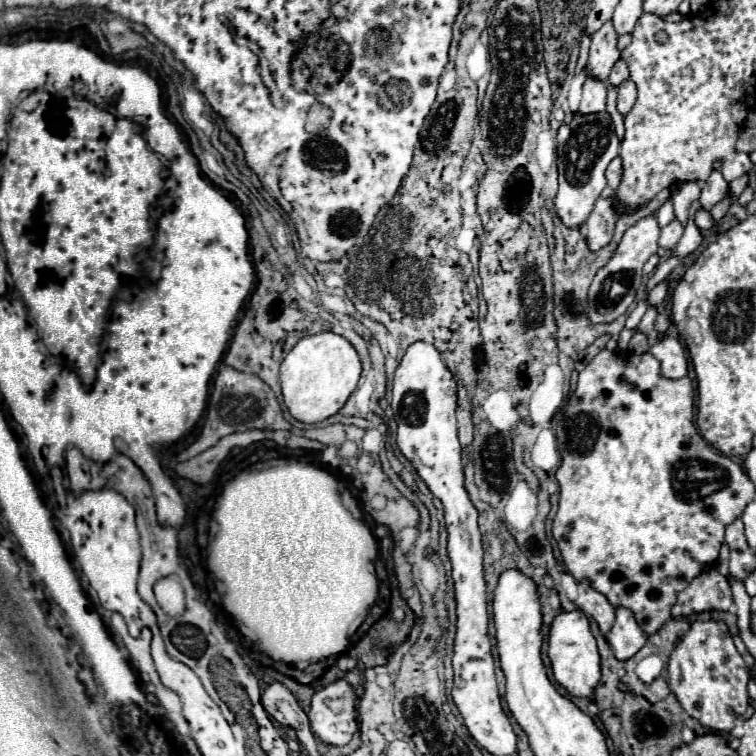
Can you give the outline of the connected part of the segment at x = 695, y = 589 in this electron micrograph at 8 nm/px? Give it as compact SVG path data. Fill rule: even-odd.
M715 567L705 569L693 583L679 595L671 615L681 617L681 615L693 615L709 609L717 611L729 611L733 605L733 595L731 587L725 575L721 575Z

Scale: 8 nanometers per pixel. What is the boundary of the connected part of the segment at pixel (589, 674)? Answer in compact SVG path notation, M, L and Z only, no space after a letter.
M561 611L553 619L549 635L549 659L553 665L553 677L559 685L563 685L573 697L593 697L601 681L601 655L597 649L597 641L591 633L589 617L583 611Z

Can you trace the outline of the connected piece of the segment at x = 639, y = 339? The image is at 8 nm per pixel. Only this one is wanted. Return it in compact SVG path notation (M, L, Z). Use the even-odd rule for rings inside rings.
M635 333L629 341L629 349L631 351L637 351L637 353L647 353L649 351L649 343L647 343L647 337L643 333Z

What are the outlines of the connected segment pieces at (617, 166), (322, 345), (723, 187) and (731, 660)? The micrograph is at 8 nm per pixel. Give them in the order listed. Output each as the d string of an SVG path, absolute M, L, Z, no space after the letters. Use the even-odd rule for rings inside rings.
M615 157L609 163L609 167L605 171L605 177L607 177L607 187L605 187L603 195L611 195L611 193L615 193L619 189L619 183L621 183L621 177L623 177L623 165L621 165L619 157Z
M333 331L303 337L281 363L283 401L301 423L319 423L335 415L351 397L361 375L361 361L355 347Z
M713 171L709 175L709 179L705 181L705 187L701 189L699 201L701 201L703 209L709 211L715 203L719 203L725 197L725 193L727 193L727 181L723 179L721 171Z
M693 621L687 633L677 639L669 663L669 687L679 699L681 707L695 719L699 719L705 727L727 733L735 727L737 715L743 715L749 707L749 669L745 659L739 655L733 637L729 633L729 627L725 621Z

